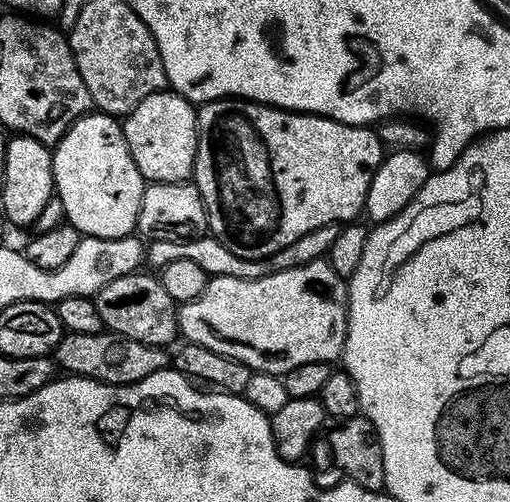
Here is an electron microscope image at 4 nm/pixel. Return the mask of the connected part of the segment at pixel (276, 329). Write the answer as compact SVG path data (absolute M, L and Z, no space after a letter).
M326 259L260 279L210 277L199 297L178 305L178 328L191 345L208 347L208 351L236 359L253 372L281 375L292 371L292 367L300 367L300 363L334 363L341 358L346 348L347 292L347 282L332 271Z

